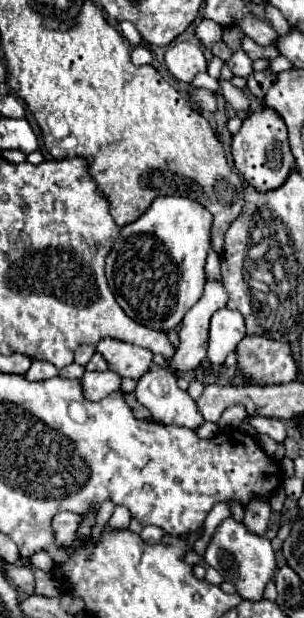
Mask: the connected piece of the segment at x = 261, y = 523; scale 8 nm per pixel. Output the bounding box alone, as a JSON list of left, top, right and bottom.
[244,498,272,534]

